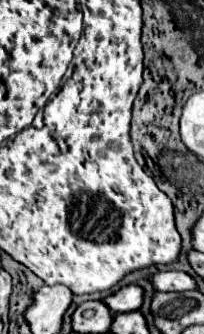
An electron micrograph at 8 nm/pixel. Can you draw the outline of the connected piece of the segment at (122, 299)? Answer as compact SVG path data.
M126 285L126 287L118 289L116 293L104 297L102 303L104 303L112 313L138 311L140 305L142 305L142 289L140 289L138 285Z

